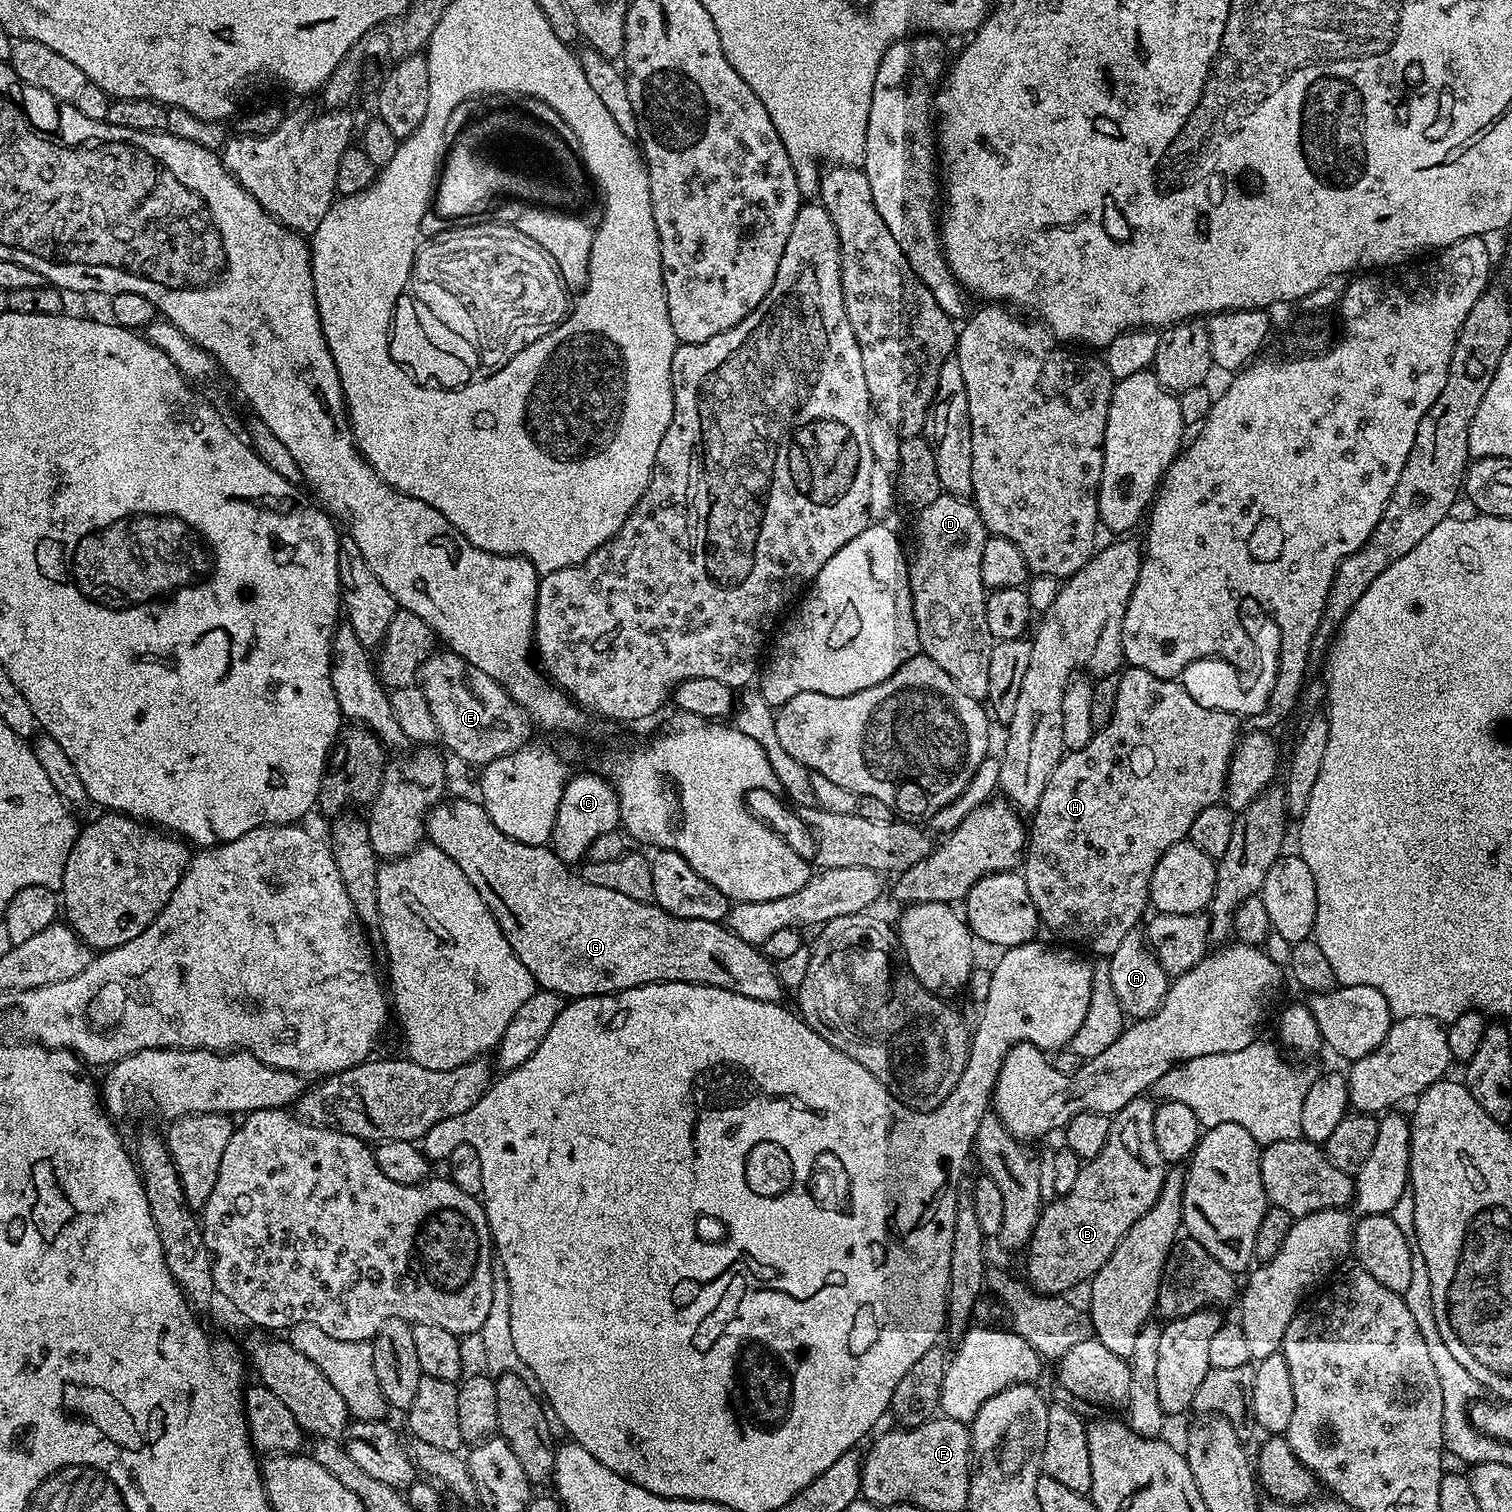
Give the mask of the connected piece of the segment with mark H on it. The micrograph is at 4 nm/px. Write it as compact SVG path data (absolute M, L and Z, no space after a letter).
M1131 666L1125 667L1119 673L1119 678L1118 698L1110 722L1105 728L1093 731L1090 742L1086 742L1082 750L1064 755L1058 762L1054 774L1050 774L1050 782L1046 782L1046 790L1042 790L1042 798L1031 813L1030 839L1026 845L1026 855L1022 860L1022 873L1026 887L1037 907L1041 925L1045 929L1049 928L1054 935L1061 936L1064 940L1073 940L1077 944L1073 944L1077 949L1089 948L1094 955L1100 956L1096 958L1111 957L1112 952L1118 950L1118 946L1122 946L1122 938L1126 938L1126 934L1137 931L1139 924L1136 923L1139 922L1144 907L1147 909L1150 904L1148 883L1152 881L1154 866L1158 866L1162 854L1166 854L1170 846L1174 846L1179 840L1187 837L1194 818L1198 818L1198 814L1202 814L1206 806L1214 806L1225 799L1228 767L1232 761L1232 752L1236 749L1242 735L1240 716L1200 706L1190 698L1179 679L1167 680Z

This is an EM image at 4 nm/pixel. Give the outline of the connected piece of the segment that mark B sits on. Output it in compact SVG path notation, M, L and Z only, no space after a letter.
M1139 1095L1111 1117L1106 1146L1102 1146L1093 1160L1079 1165L1080 1173L1071 1177L1070 1190L1063 1193L1062 1198L1056 1198L1060 1200L1043 1205L1026 1247L1026 1280L1037 1293L1068 1294L1075 1284L1091 1281L1110 1254L1114 1254L1130 1226L1158 1202L1166 1161L1154 1142L1156 1104L1147 1098L1147 1095Z

